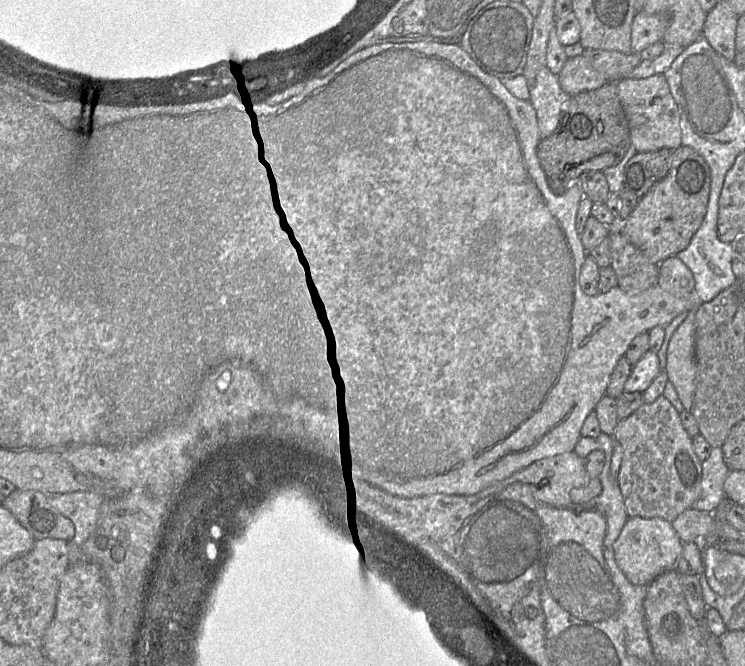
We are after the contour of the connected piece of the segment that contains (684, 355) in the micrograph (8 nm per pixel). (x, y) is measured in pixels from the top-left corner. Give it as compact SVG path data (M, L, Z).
M696 309L688 312L684 322L674 332L666 356L665 372L669 381L673 383L686 411L691 411L696 391L695 323Z

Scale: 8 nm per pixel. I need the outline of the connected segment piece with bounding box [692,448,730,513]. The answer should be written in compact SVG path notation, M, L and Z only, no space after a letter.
M712 448L709 457L701 463L701 492L693 509L714 512L725 498L723 485L729 471L722 448Z

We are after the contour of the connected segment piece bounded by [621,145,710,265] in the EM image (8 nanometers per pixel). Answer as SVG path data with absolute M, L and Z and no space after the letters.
M681 145L672 150L670 166L665 177L639 198L635 209L622 222L621 233L649 261L659 265L688 246L705 217L709 194L708 164L692 147Z

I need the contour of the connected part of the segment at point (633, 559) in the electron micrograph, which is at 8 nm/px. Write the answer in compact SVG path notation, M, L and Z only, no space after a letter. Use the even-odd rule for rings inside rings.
M628 517L613 551L617 566L633 585L648 586L661 573L673 569L682 552L683 543L671 523L662 518Z

